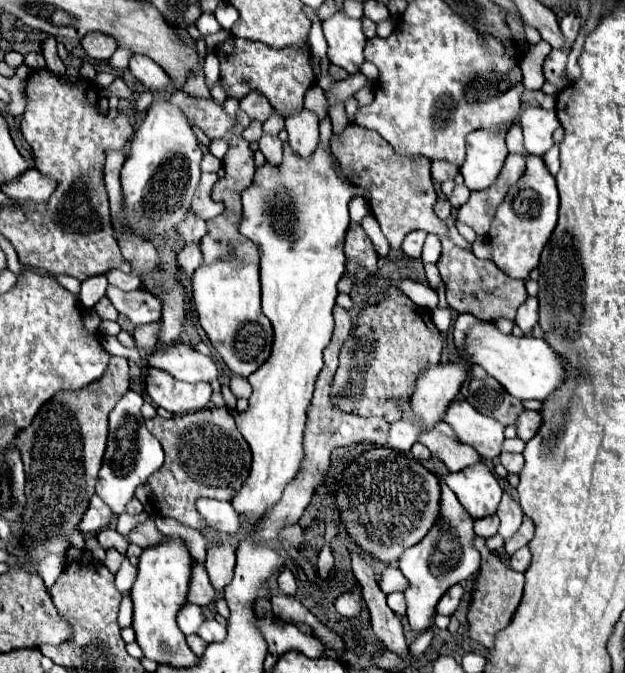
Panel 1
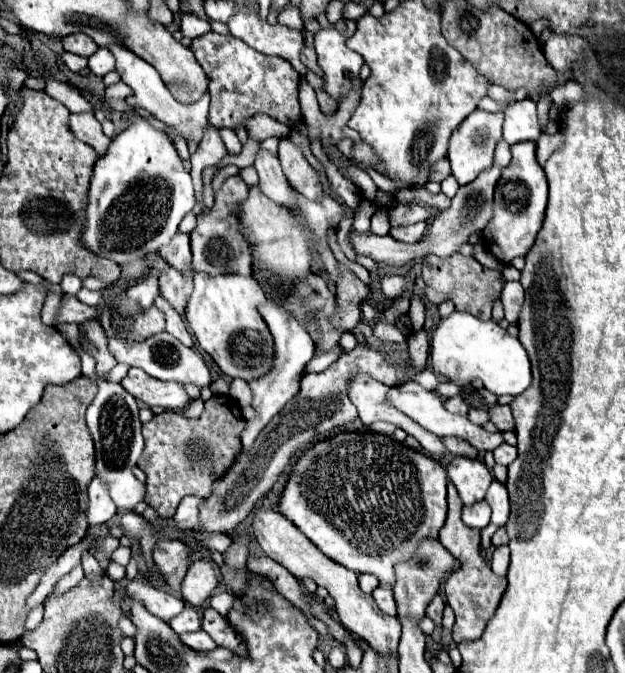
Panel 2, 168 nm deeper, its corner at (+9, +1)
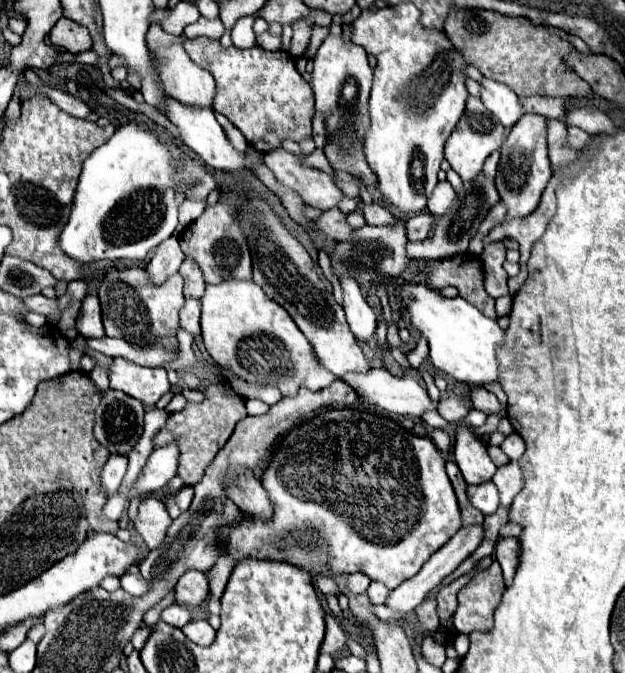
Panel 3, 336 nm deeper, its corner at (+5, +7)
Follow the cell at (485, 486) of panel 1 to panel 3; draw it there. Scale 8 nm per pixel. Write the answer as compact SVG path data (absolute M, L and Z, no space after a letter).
M464 424L456 426L454 456L456 456L456 464L458 464L458 468L460 468L468 486L484 484L484 482L492 480L494 472L496 472L496 466L490 460L490 456L486 452L486 446Z

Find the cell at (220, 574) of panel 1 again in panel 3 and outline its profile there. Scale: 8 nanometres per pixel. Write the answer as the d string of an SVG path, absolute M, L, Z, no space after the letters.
M200 570L186 572L176 584L176 602L184 606L200 606L208 596L208 578Z

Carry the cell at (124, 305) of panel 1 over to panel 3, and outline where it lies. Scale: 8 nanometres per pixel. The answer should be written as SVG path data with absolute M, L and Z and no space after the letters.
M168 238L166 242L162 242L152 260L146 264L146 272L148 272L148 278L152 284L160 286L166 282L166 278L170 278L172 274L178 272L180 264L184 260L184 252L180 250L178 246L178 238Z

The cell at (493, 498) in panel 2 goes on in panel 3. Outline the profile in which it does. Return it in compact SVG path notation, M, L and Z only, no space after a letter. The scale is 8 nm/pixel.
M510 462L506 466L500 466L492 478L492 482L496 484L498 492L500 492L500 506L508 508L514 500L514 496L522 490L524 486L524 478L522 478L522 470L518 466L518 462Z

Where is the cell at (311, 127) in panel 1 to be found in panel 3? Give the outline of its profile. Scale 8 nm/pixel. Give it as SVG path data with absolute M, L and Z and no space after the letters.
M284 152L282 154L266 154L264 164L274 172L274 176L296 190L308 206L330 210L338 206L342 192L334 184L334 178L322 170L308 168L304 160L296 154Z

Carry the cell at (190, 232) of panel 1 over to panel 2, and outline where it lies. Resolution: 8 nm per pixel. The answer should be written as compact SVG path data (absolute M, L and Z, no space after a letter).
M176 234L170 244L160 248L160 254L170 262L172 268L178 268L184 276L192 276L192 258L190 258L190 236L188 234Z

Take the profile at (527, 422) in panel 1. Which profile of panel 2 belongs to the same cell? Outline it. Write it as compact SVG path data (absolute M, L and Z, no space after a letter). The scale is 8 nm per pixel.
M494 404L494 408L490 408L490 422L492 422L500 432L514 430L514 418L512 418L510 406Z

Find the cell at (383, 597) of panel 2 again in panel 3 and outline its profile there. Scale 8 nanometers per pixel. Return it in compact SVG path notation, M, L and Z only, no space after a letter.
M372 582L366 594L368 594L368 598L370 598L374 604L384 604L386 598L390 596L390 588L386 590L386 586L384 586L382 582Z

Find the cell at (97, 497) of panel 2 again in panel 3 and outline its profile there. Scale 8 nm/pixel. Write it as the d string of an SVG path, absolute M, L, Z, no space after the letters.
M112 454L108 458L108 462L104 464L100 476L102 476L102 488L104 488L108 498L118 494L118 488L122 484L124 474L126 474L126 464L128 464L128 458L126 456L118 456L118 454Z

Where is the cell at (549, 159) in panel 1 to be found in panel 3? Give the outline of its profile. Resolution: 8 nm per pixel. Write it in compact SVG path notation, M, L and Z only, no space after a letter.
M568 128L568 136L566 136L566 142L568 142L568 146L572 146L574 150L580 150L582 146L586 146L586 142L590 140L590 134L586 134L584 130L580 130L580 128Z

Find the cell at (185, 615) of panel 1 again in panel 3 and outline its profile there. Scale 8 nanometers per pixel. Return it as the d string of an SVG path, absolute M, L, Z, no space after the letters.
M126 572L124 576L120 576L120 582L122 582L122 588L132 596L144 596L144 594L148 594L152 590L152 584L146 582L140 574Z

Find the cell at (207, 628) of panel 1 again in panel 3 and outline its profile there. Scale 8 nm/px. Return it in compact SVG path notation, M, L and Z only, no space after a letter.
M172 604L172 606L168 606L166 610L162 610L160 618L162 618L164 622L168 622L170 626L182 628L184 624L188 624L188 622L194 618L194 614L192 614L192 610L190 610L190 608L186 608L186 606Z

